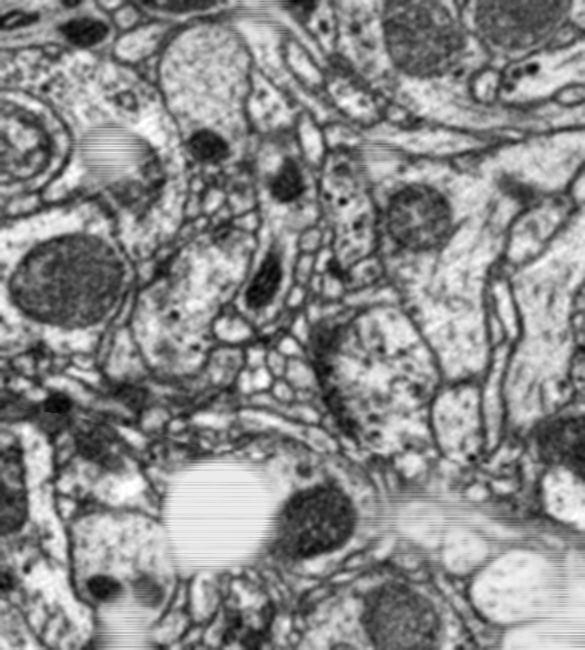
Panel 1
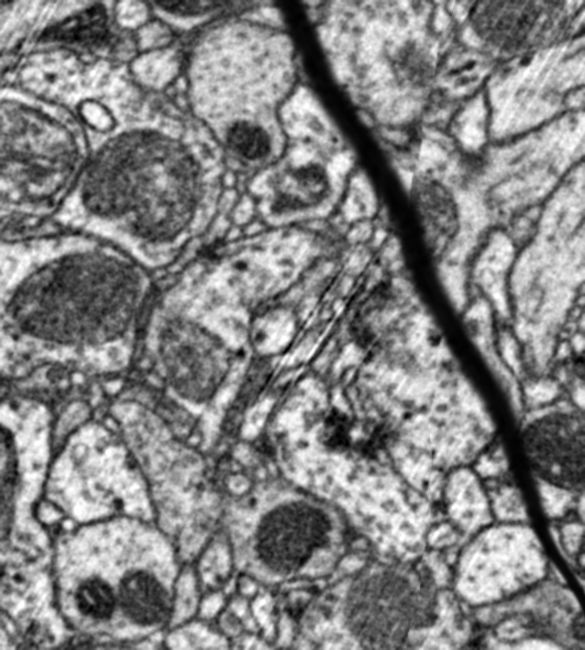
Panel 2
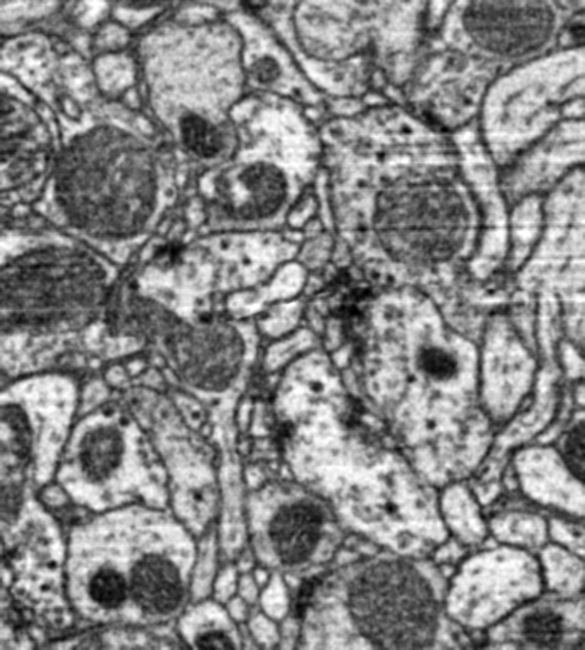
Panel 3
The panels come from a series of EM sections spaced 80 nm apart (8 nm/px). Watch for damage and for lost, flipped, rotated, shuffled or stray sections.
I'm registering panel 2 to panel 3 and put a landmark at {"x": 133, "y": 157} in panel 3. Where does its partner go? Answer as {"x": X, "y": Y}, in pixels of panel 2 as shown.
{"x": 167, "y": 162}

